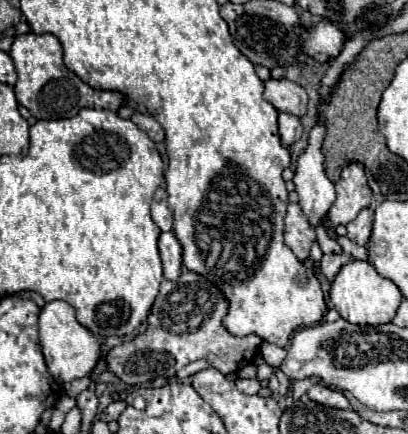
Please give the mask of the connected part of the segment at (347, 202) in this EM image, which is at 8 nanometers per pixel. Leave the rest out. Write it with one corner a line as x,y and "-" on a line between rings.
347,164
335,188
337,200
329,210
329,220
335,226
349,224
363,208
371,206
371,188
367,184
365,170
359,164

